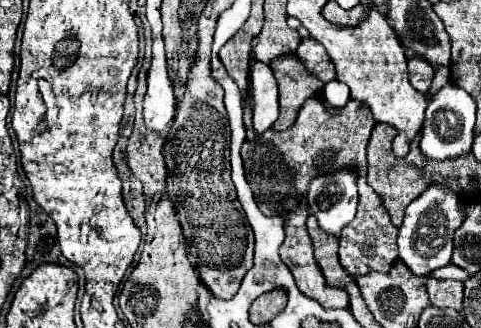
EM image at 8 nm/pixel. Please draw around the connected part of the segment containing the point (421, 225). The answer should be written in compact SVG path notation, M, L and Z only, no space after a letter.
M430 183L430 187L426 187L426 191L422 191L406 207L404 223L398 235L398 249L400 259L410 267L410 271L414 271L414 275L428 275L434 269L450 263L452 237L464 219L462 207L462 199L446 183Z

